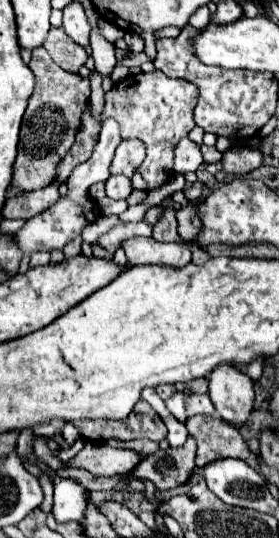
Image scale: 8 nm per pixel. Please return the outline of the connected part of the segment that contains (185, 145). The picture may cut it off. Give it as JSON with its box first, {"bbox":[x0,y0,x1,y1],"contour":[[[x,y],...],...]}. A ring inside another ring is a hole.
{"bbox":[174,137,202,173],"contour":[[[188,137],[180,139],[174,151],[174,173],[188,173],[196,171],[202,163],[202,153],[200,147],[194,145]]]}

